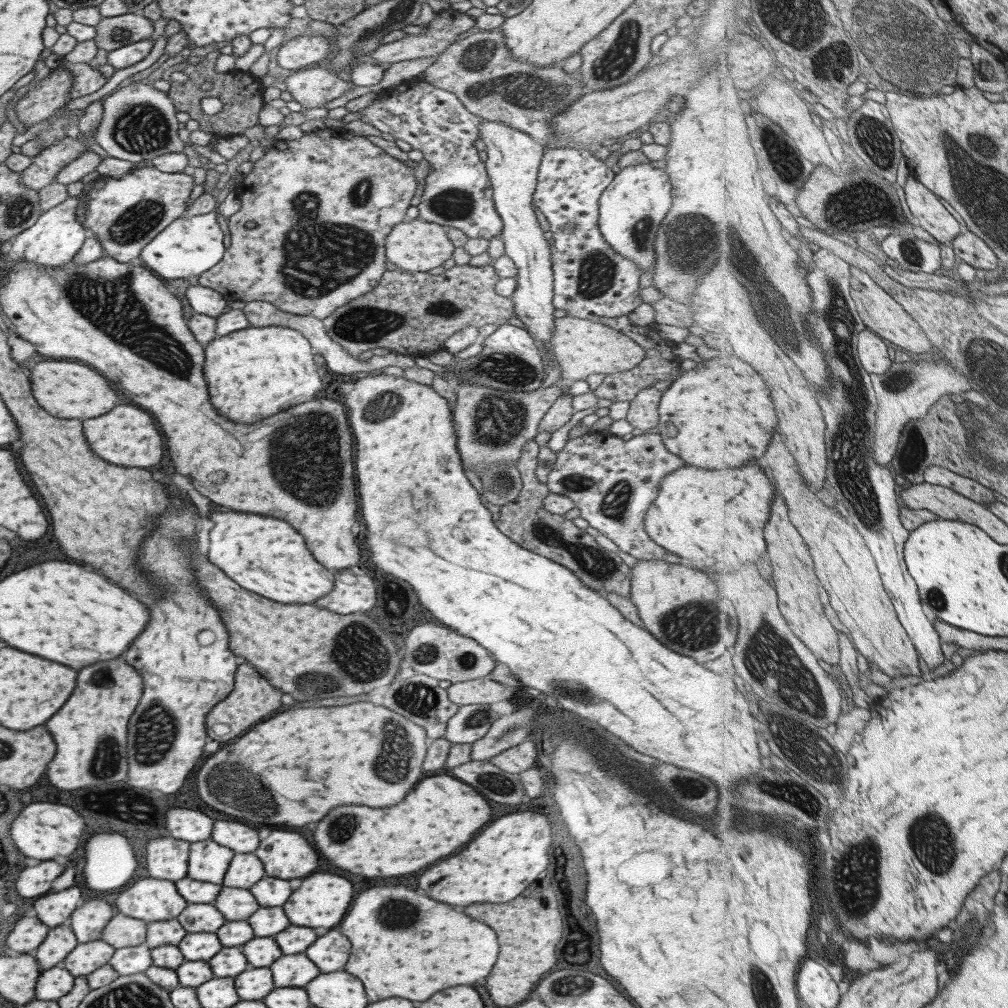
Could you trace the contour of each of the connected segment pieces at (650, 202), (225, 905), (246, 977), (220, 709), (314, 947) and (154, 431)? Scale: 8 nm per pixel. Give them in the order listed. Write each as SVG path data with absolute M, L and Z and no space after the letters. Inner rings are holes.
M650 161L622 168L599 198L598 226L604 240L624 258L635 262L641 272L654 271L657 262L655 241L657 230L672 204L672 183L663 169L655 169Z
M223 886L213 905L232 922L247 920L261 907L249 889L232 886Z
M250 967L235 978L236 993L242 1001L263 1001L275 988L269 967Z
M242 664L236 670L235 682L232 694L228 698L224 698L224 702L214 706L214 710L206 718L208 736L216 742L228 742L228 740L242 736L250 726L258 724L260 720L264 720L266 716L276 712L282 704L282 692L272 688L266 678L262 678L250 664Z
M330 930L319 937L305 950L308 958L320 969L321 974L340 970L350 956L350 942L338 930Z
M116 406L108 414L100 418L90 418L84 420L84 436L88 444L92 446L90 450L98 454L106 462L114 462L114 465L148 469L156 466L162 460L164 448L162 448L162 436L158 428L154 426L154 420L142 412L140 408L134 406Z

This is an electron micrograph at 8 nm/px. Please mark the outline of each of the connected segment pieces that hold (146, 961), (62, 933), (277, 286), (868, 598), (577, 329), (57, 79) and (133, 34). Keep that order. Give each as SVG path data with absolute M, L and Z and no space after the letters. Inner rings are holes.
M145 943L115 949L109 963L119 976L146 973L153 966L151 949Z
M64 922L60 926L50 928L44 942L32 954L38 961L42 972L58 966L78 943L69 923Z
M327 127L325 130L308 132L300 139L282 141L275 143L267 150L267 154L254 162L252 171L242 176L240 185L236 188L239 191L241 209L227 218L228 232L230 232L230 246L226 248L222 260L215 264L206 273L202 273L198 278L198 285L218 291L227 301L242 300L244 302L254 302L263 300L271 302L278 310L297 314L300 316L313 316L324 320L333 310L355 298L362 297L380 286L380 279L386 271L387 256L385 253L385 240L393 226L399 225L407 220L406 210L418 197L421 190L421 183L416 180L412 169L402 163L399 159L394 159L384 152L381 147L368 141L365 136L355 136L344 128ZM306 226L336 226L330 228L328 232L370 232L370 234L318 234L318 232L306 232Z
M780 432L774 433L770 450L766 452L766 460L773 470L778 491L782 492L788 502L794 526L810 545L816 562L816 574L820 574L824 586L832 594L832 604L836 606L846 629L852 630L849 634L854 634L860 652L872 662L872 666L880 668L890 677L919 677L922 674L920 651L900 620L890 594L886 592L876 558L862 532L858 532L856 526L848 524L846 518L841 518L843 516L840 513L835 513L833 508L825 506L818 499L801 473L798 459L786 446Z
M556 318L550 340L551 350L561 368L563 381L585 380L592 374L612 374L630 371L644 358L645 350L619 330L603 325L596 319Z
M64 68L52 69L50 74L26 93L15 106L16 116L27 130L49 120L69 102L72 74Z
M133 13L104 18L98 24L95 46L108 52L152 37L154 24L144 16Z

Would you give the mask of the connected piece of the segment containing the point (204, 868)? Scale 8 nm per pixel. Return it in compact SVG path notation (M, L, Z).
M212 838L193 842L189 846L187 876L222 885L234 855L232 849L220 846Z

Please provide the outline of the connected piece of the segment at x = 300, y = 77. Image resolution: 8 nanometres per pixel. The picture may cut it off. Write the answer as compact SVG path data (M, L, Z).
M318 65L292 72L285 80L287 91L303 108L322 108L330 100L352 90L354 84L340 80L338 76Z

